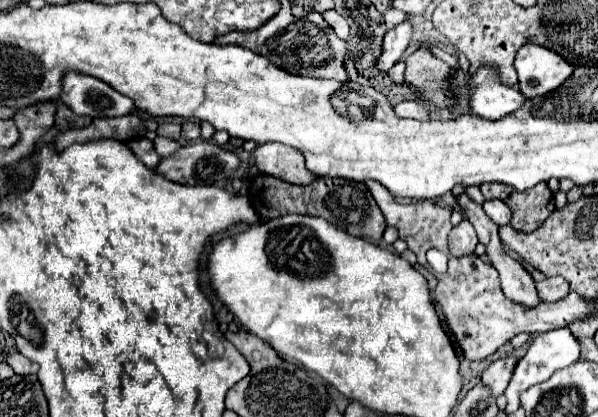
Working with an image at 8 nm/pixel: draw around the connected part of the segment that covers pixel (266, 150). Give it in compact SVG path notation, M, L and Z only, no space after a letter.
M266 142L266 144L258 144L252 154L256 168L262 174L276 176L290 184L308 184L316 180L316 176L312 176L312 172L306 170L304 156L296 152L296 148L278 142Z

